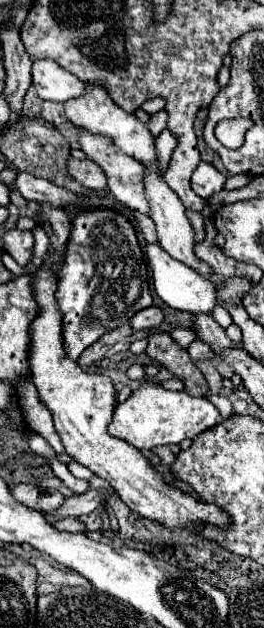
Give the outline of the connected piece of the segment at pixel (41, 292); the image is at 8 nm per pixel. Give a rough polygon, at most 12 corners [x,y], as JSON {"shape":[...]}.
{"shape":[[33,277],[29,369],[65,451],[171,531],[229,527],[109,435],[113,379],[69,359],[57,277]]}

